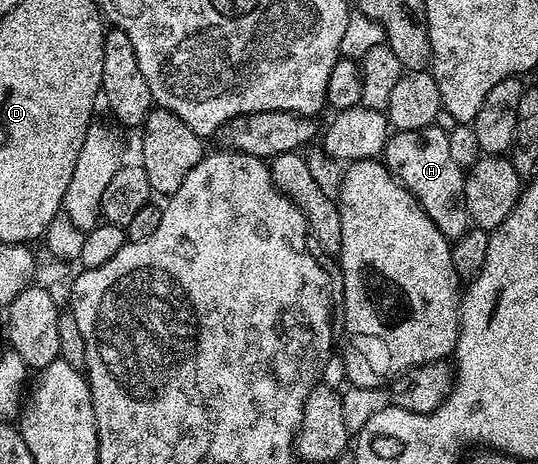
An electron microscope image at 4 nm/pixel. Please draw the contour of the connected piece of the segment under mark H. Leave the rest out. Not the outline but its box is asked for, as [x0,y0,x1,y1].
[381,122,471,242]

